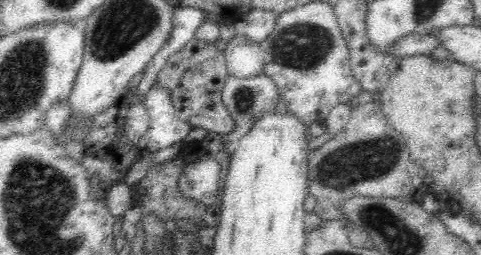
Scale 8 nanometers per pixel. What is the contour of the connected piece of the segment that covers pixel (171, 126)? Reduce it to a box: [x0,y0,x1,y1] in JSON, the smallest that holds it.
[139,88,193,153]

